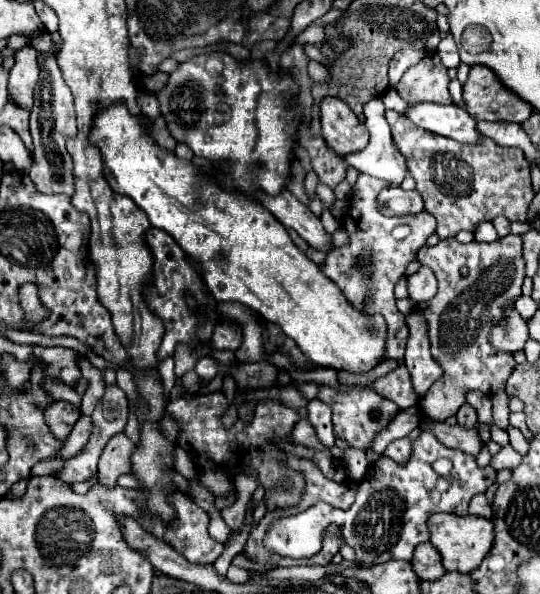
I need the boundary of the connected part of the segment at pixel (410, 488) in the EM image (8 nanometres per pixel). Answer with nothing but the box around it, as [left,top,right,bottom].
[337,428,497,568]

